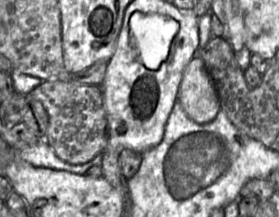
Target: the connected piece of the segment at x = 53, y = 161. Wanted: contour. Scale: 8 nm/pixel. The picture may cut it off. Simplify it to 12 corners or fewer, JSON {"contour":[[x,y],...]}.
{"contour":[[46,140],[19,156],[35,167],[84,175],[102,165],[102,154],[84,164],[59,158]]}

